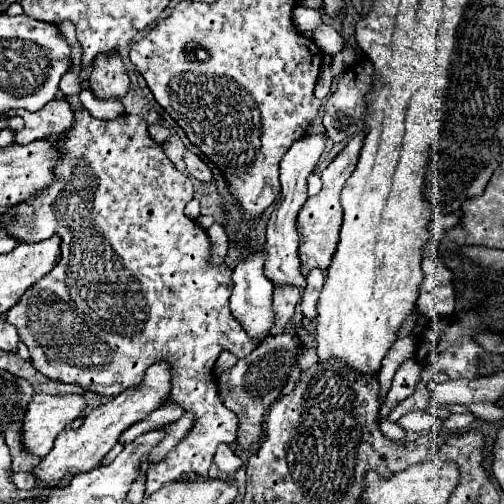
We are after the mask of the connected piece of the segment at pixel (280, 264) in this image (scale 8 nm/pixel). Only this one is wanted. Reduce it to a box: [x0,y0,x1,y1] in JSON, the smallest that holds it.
[264,134,326,290]

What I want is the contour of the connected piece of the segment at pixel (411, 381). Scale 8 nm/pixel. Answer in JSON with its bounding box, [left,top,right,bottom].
[380,358,422,420]

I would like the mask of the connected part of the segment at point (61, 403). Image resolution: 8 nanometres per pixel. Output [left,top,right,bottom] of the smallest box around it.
[22,394,86,458]

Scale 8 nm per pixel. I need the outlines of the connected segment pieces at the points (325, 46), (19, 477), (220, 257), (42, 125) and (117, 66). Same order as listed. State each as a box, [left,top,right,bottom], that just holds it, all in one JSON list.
[[320,26,346,54],[12,474,34,490],[206,224,228,266],[12,100,74,144],[90,52,128,98]]

